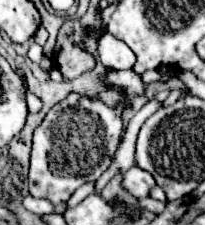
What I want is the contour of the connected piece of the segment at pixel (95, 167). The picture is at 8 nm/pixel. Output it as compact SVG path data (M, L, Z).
M108 70L102 84L106 90L120 92L122 100L116 106L102 102L98 96L80 96L72 92L60 104L52 106L42 124L34 130L28 172L28 190L34 198L50 200L56 206L66 202L82 184L96 182L110 168L124 132L122 106L130 98L144 94L146 82L134 70Z

